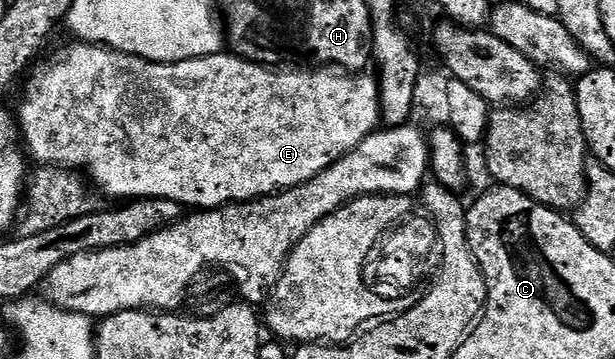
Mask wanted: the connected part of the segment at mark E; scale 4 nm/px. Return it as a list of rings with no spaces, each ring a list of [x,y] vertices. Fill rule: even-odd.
[[[75,41],[72,44],[72,47],[65,48],[52,63],[45,64],[35,76],[32,74],[26,80],[27,92],[23,95],[19,115],[17,111],[17,126],[25,144],[26,154],[32,160],[35,158],[39,165],[48,167],[61,166],[72,169],[87,167],[86,174],[89,179],[91,174],[90,182],[92,184],[95,182],[105,194],[119,199],[115,201],[168,199],[183,204],[187,209],[214,209],[225,207],[228,203],[250,203],[253,199],[262,199],[265,195],[273,195],[287,191],[290,187],[308,183],[313,177],[329,169],[329,165],[341,161],[341,157],[357,149],[357,145],[361,145],[365,137],[372,135],[381,123],[379,81],[374,74],[352,73],[337,68],[280,69],[278,66],[264,65],[262,62],[251,63],[255,61],[235,53],[206,55],[200,59],[186,59],[180,63],[154,63],[136,55],[126,55],[124,51],[112,51],[106,45],[92,45],[82,41]]]

